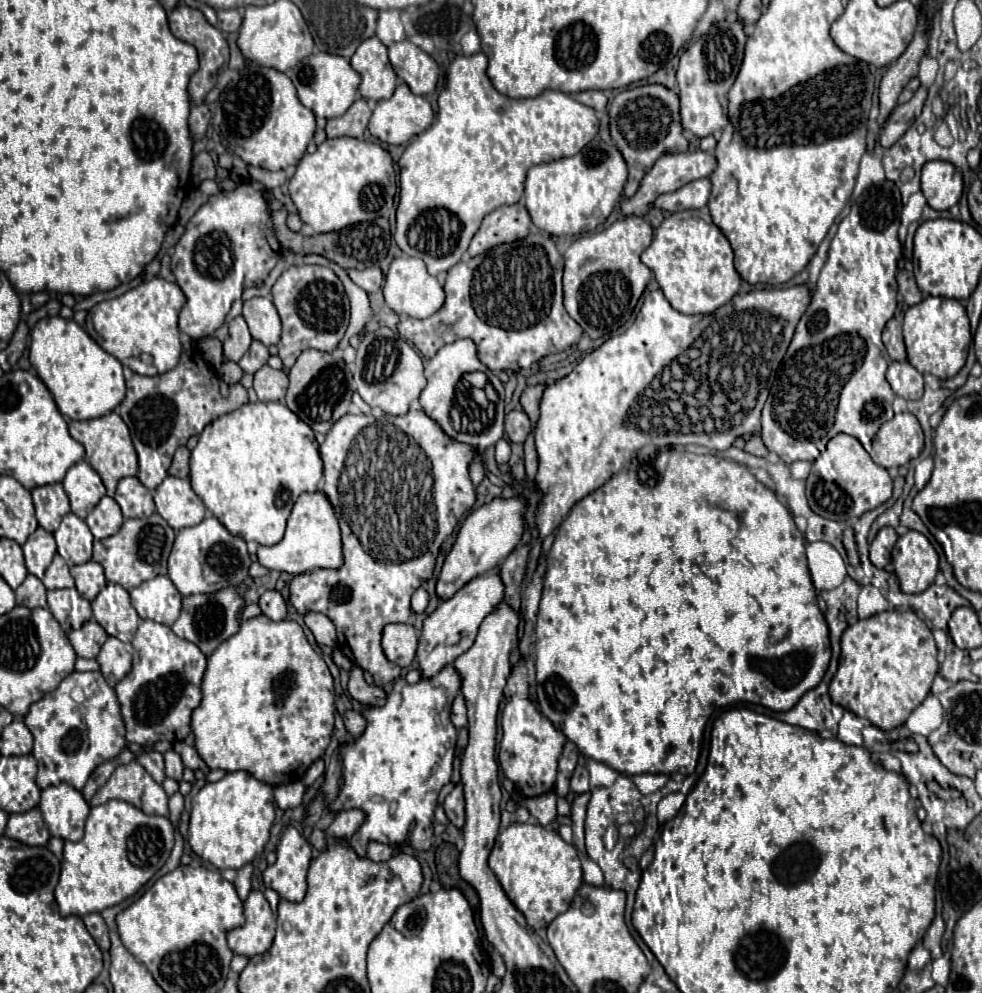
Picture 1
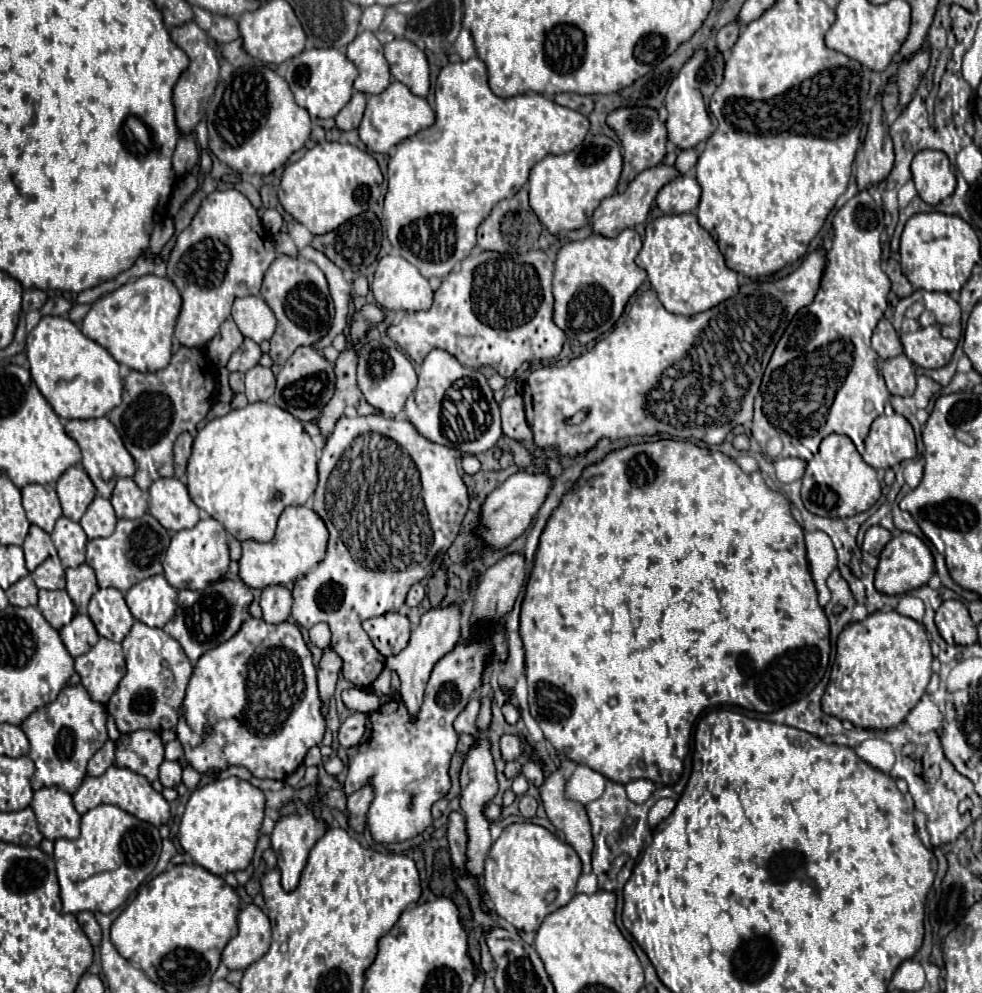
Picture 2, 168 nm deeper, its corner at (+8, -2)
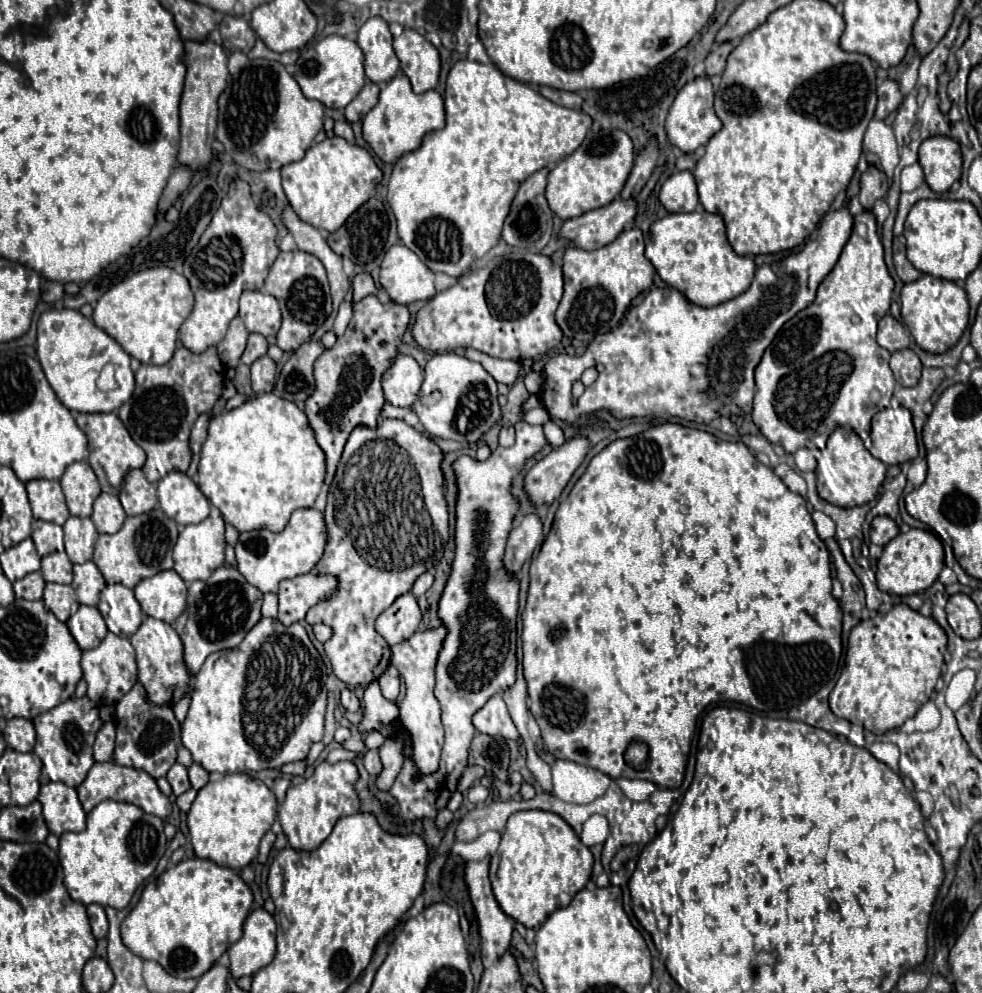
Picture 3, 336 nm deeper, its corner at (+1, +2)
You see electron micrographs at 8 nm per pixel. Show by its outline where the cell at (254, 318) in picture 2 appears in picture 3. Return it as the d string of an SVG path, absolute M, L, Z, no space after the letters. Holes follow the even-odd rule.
M242 292L240 296L240 318L248 332L258 332L262 336L276 334L280 328L280 306L274 296L264 292Z

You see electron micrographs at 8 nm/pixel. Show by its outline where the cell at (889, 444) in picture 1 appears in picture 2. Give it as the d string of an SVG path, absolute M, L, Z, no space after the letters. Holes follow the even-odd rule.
M901 414L879 416L865 438L863 460L873 468L893 468L895 464L915 458L915 434Z

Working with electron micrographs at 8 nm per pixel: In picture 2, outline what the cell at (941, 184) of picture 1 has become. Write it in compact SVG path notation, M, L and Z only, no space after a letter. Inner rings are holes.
M921 150L915 154L913 164L913 182L921 200L931 206L937 206L955 190L955 174L951 172L949 158L937 150Z

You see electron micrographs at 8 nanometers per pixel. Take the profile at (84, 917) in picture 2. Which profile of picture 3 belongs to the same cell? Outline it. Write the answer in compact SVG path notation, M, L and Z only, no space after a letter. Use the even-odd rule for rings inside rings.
M90 904L88 906L88 918L92 924L92 934L94 938L104 938L108 934L108 920L106 920L106 912L100 904Z

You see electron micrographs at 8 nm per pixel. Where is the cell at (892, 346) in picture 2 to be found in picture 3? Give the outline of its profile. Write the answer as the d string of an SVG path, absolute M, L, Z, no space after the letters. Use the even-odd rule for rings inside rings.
M886 314L878 322L878 344L882 348L886 348L888 352L896 352L896 350L910 346L910 334L898 320L894 320L890 314Z

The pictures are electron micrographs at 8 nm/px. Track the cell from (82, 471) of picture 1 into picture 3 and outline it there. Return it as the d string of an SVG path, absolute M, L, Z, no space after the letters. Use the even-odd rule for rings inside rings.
M86 460L74 462L60 478L60 486L66 496L66 504L72 516L90 516L92 504L100 494L100 484Z

